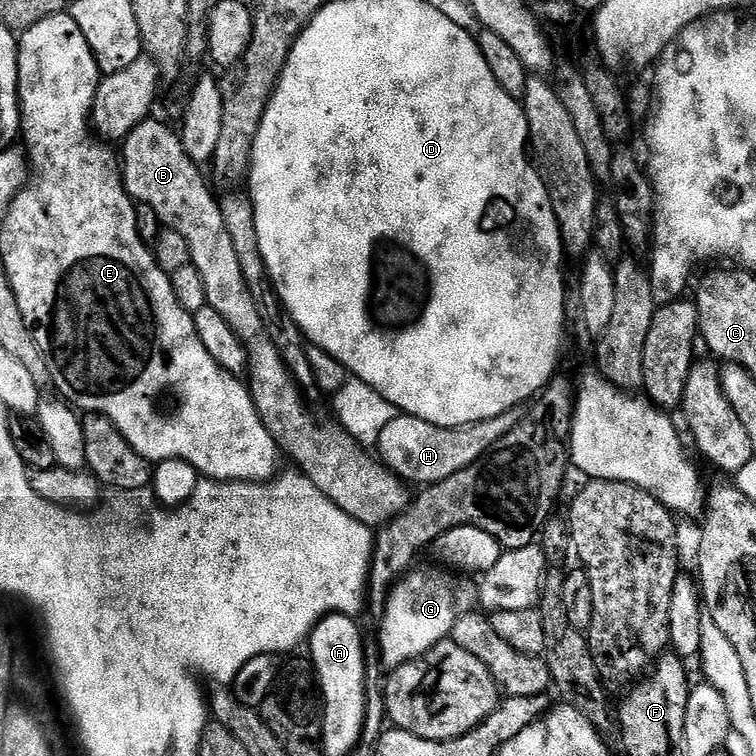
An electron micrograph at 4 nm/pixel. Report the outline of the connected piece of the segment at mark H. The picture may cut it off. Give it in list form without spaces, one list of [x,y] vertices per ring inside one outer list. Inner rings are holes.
[[[515,411],[504,412],[498,418],[468,424],[464,428],[443,428],[434,426],[422,418],[397,414],[381,432],[378,443],[383,463],[397,477],[413,480],[419,486],[441,484],[446,478],[466,470],[473,462],[481,459],[499,442],[507,432],[515,428],[518,416]]]

